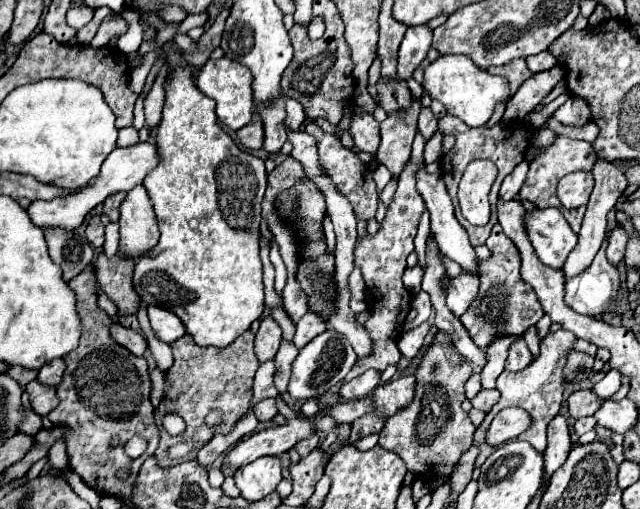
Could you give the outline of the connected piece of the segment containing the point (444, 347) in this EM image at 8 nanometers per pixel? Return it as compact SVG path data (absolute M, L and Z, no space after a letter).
M436 334L434 344L424 354L416 374L416 398L412 406L386 420L380 432L380 446L396 452L404 460L406 468L418 476L450 476L452 466L460 460L460 454L472 446L472 436L476 432L470 416L460 408L464 402L464 384L470 376L472 366L464 364L444 334Z

